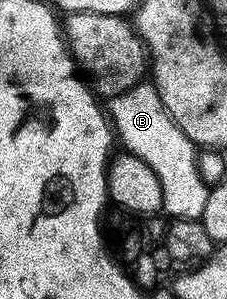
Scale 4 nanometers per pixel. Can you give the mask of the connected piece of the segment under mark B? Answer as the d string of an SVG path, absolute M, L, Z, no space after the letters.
M143 82L128 93L112 99L109 114L118 139L124 144L123 148L156 172L163 190L164 213L169 214L170 219L200 221L210 187L199 172L198 149L173 123L154 85Z

